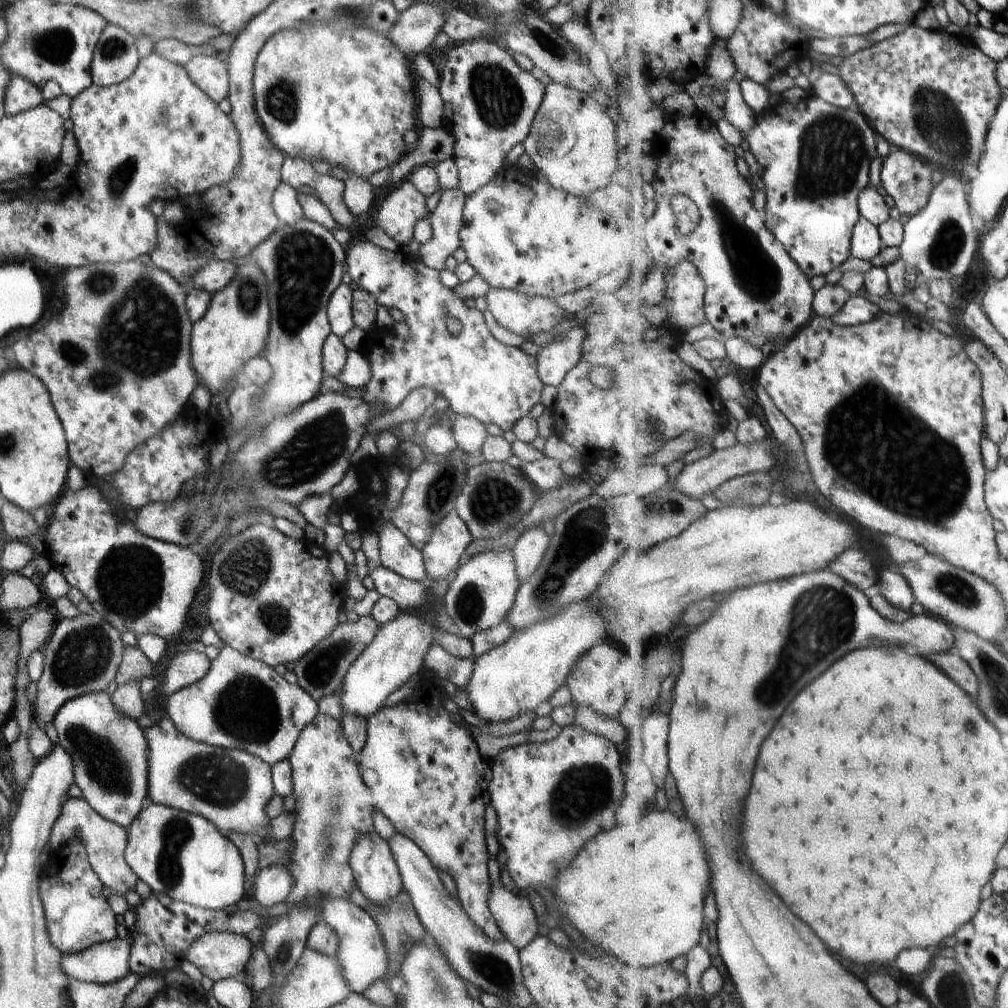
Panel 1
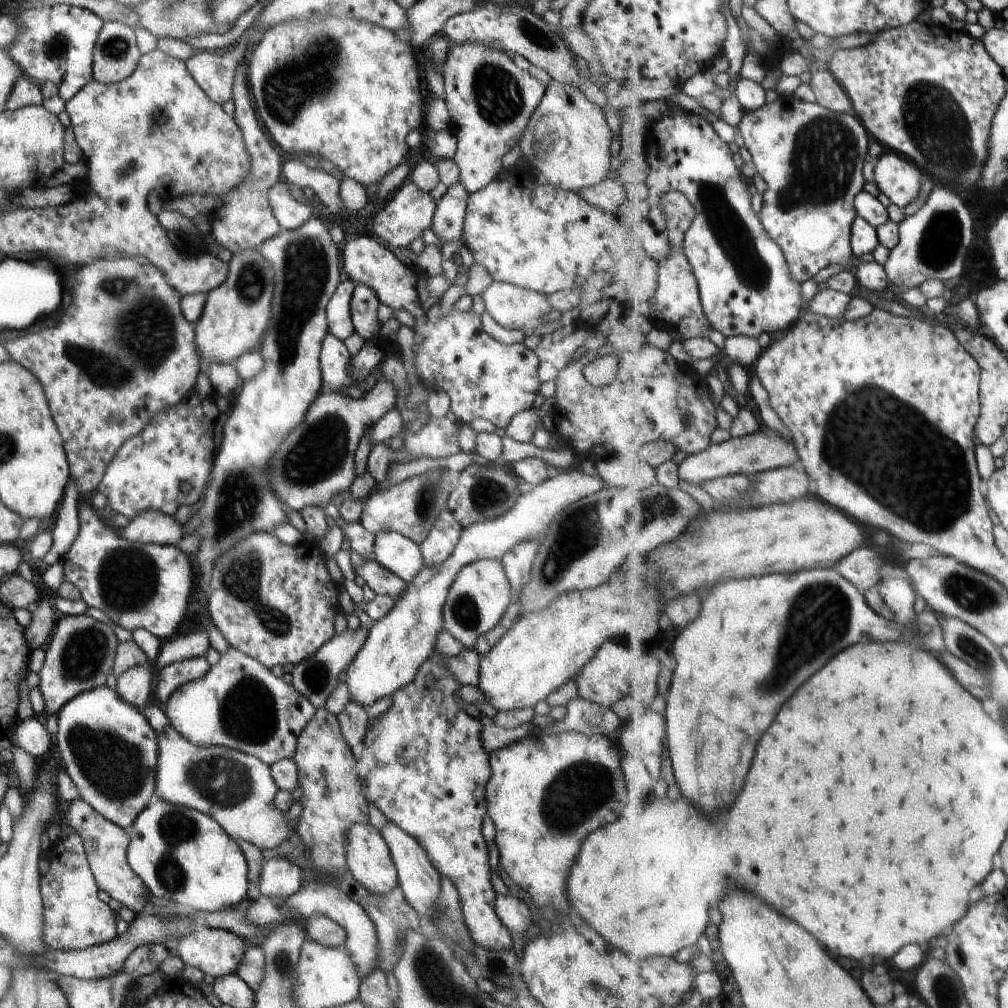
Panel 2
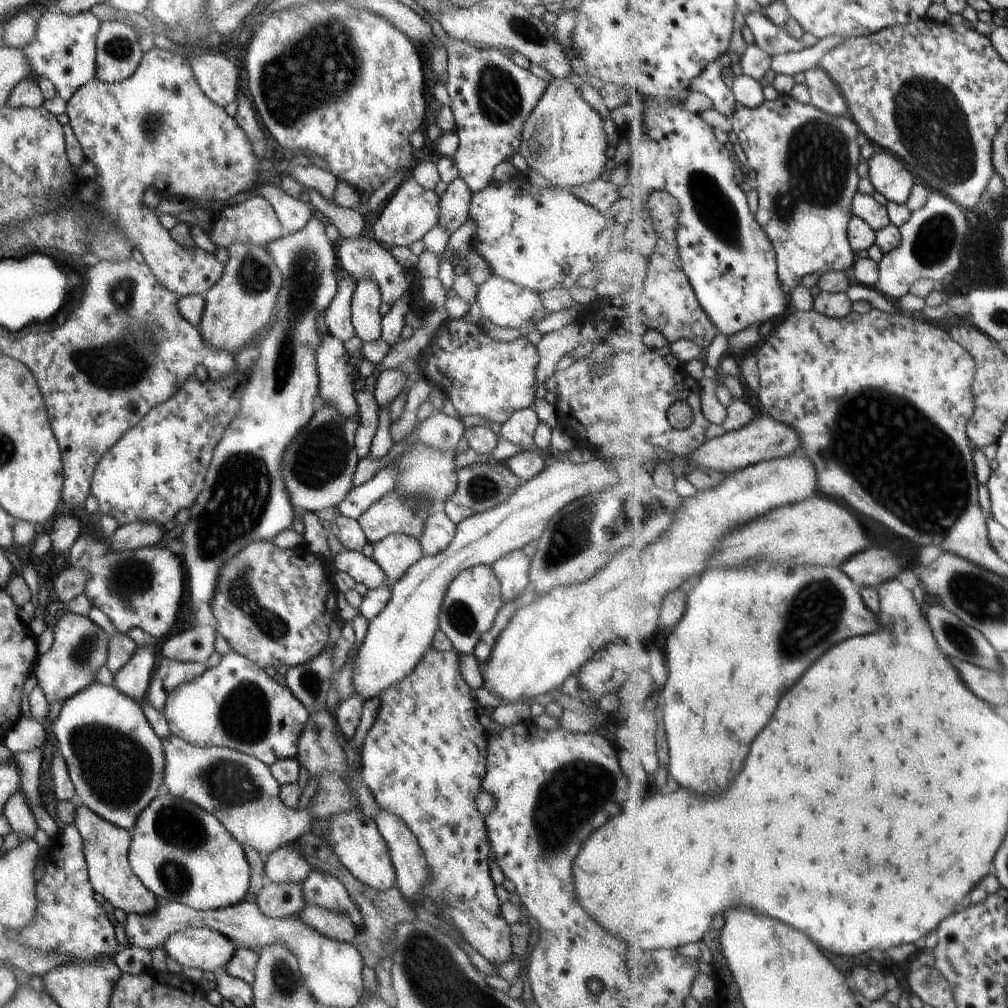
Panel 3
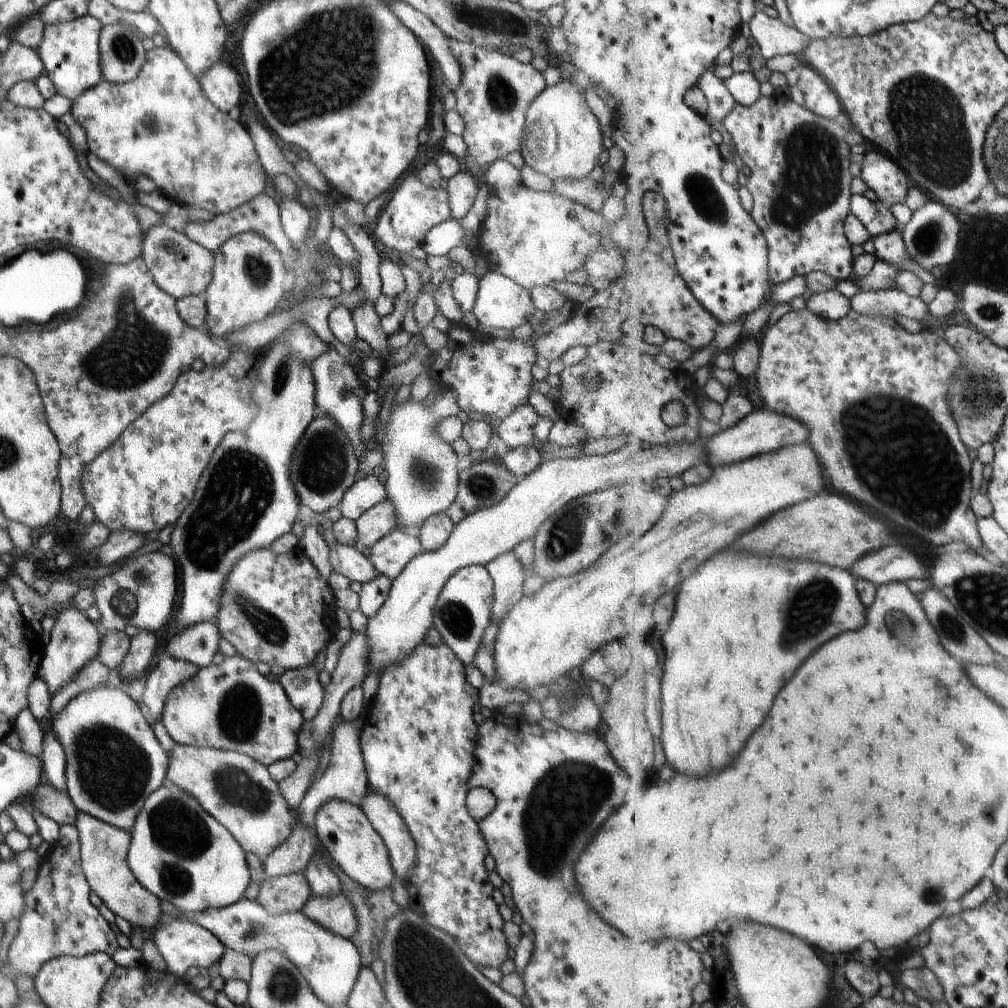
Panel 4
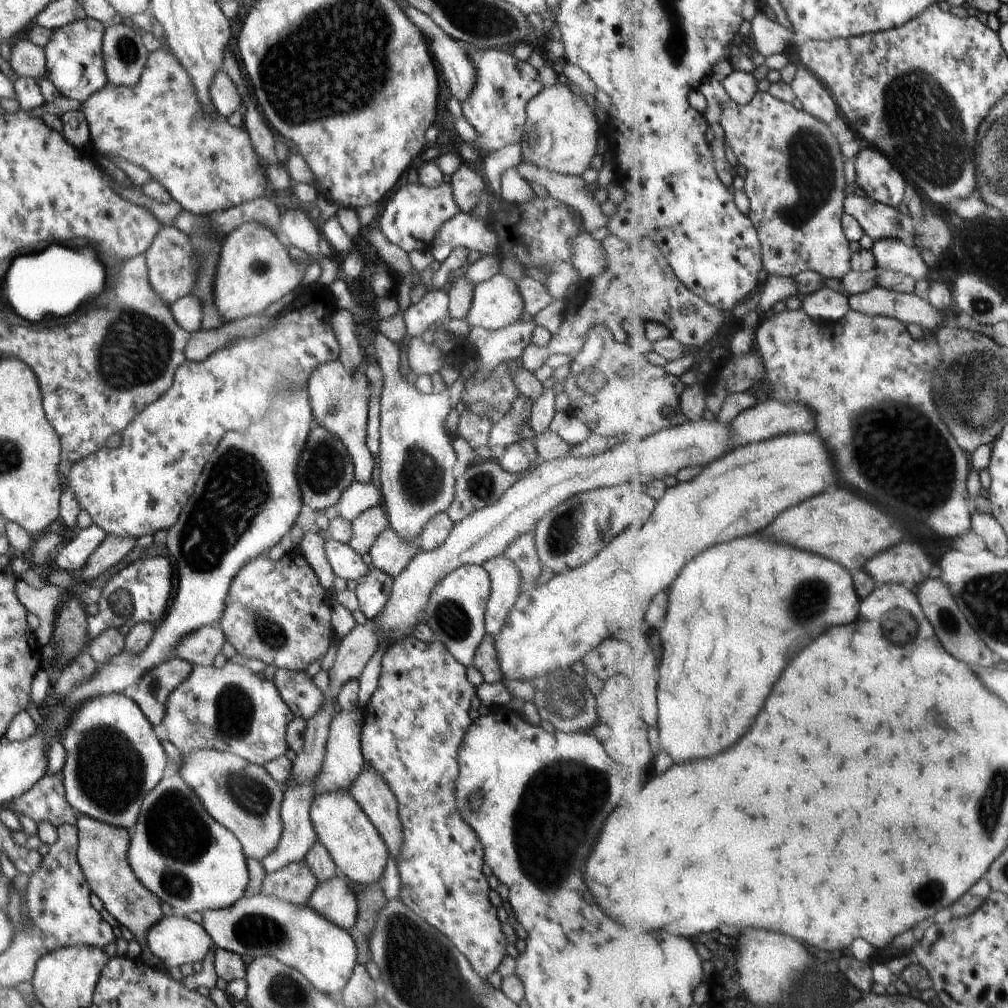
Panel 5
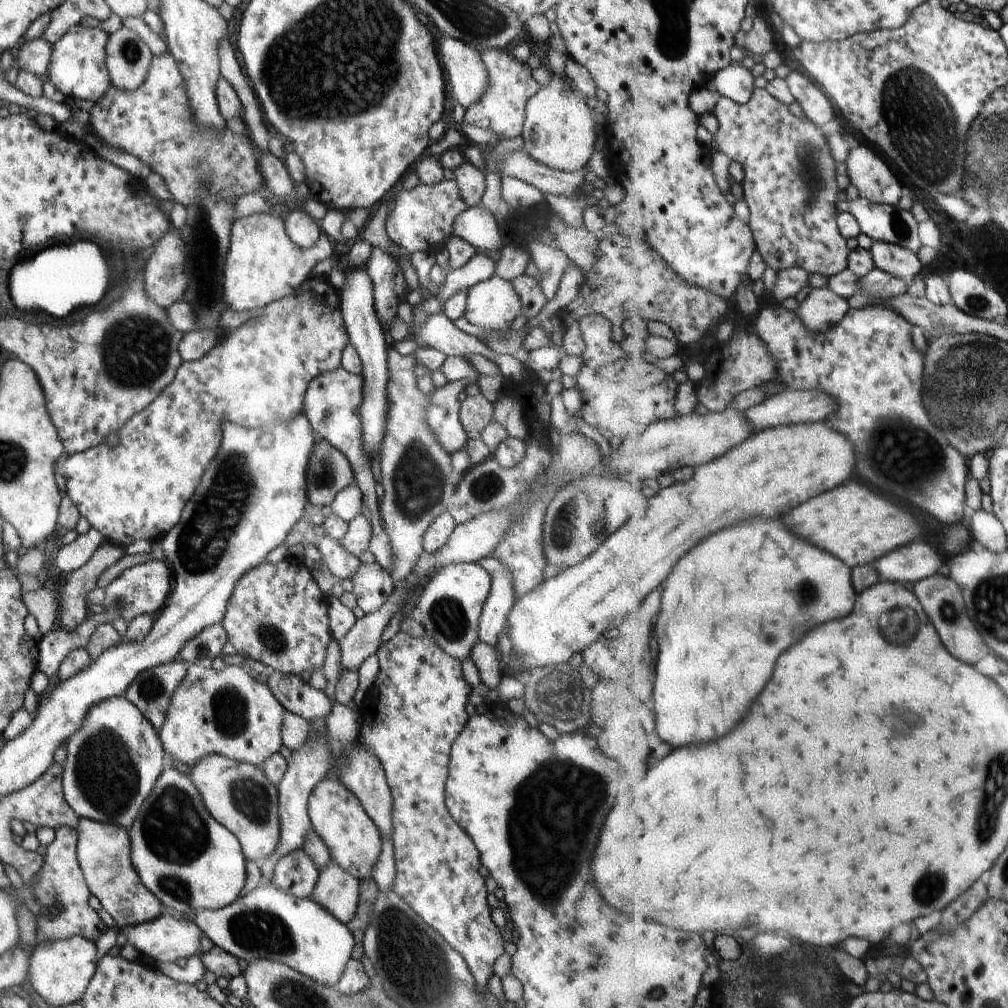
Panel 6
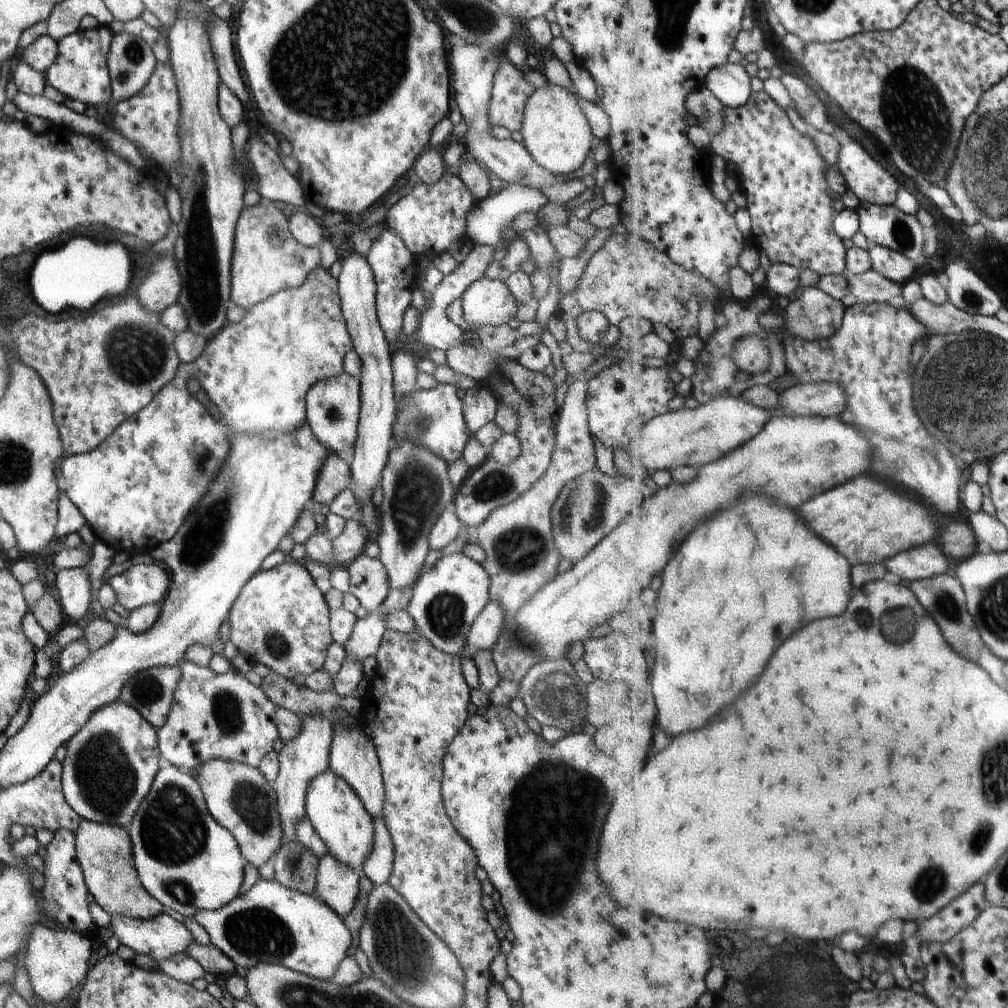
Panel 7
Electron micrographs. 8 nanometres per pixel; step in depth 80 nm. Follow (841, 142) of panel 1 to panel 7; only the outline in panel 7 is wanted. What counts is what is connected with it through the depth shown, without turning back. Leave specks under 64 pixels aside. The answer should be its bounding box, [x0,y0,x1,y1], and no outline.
[712,90,849,276]

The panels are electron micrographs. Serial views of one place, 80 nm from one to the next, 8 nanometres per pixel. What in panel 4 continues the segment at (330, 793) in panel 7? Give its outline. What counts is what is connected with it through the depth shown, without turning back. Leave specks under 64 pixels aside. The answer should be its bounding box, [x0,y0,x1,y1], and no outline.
[314,798,395,891]

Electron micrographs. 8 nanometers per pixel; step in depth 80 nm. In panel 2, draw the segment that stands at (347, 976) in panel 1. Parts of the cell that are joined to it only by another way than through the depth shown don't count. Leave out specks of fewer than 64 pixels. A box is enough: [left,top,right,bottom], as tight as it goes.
[286,882,379,980]

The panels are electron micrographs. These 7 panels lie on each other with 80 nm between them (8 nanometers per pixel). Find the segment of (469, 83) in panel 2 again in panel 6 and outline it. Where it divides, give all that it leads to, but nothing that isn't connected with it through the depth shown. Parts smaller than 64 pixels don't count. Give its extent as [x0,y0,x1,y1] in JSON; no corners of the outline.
[463,49,540,139]

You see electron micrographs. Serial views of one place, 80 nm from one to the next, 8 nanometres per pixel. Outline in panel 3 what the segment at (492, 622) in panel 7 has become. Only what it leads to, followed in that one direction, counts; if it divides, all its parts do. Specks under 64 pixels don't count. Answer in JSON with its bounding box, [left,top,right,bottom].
[490,549,531,603]

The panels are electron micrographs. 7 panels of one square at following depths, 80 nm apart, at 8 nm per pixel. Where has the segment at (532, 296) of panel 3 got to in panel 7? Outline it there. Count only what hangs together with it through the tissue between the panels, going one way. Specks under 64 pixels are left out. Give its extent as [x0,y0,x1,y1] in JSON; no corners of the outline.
[461,276,520,327]

